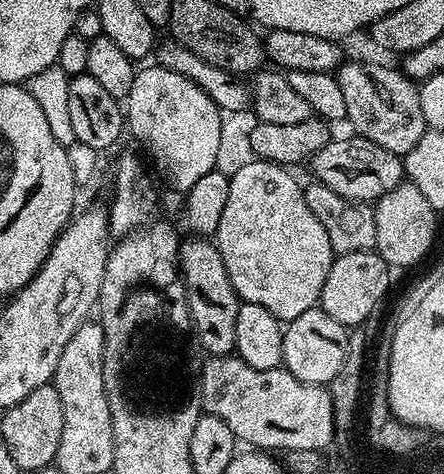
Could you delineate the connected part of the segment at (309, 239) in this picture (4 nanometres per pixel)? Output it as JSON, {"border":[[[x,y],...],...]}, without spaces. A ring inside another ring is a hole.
{"border":[[[249,160],[244,162],[235,173],[229,174],[228,203],[224,203],[224,211],[220,215],[216,244],[222,256],[224,267],[228,271],[228,279],[238,293],[239,302],[256,303],[256,307],[264,307],[264,311],[272,311],[272,315],[276,315],[278,321],[288,323],[292,319],[296,319],[296,315],[304,315],[304,311],[315,308],[321,302],[324,279],[328,279],[328,271],[332,267],[336,254],[332,251],[332,243],[328,243],[328,235],[324,231],[324,227],[320,227],[316,215],[312,215],[312,210],[308,208],[303,186],[301,184],[298,186],[297,179],[290,174],[293,172],[289,168],[275,165],[273,161]]]}

